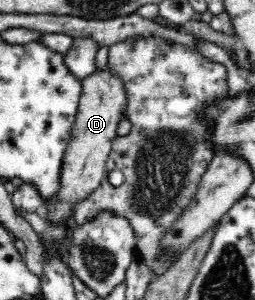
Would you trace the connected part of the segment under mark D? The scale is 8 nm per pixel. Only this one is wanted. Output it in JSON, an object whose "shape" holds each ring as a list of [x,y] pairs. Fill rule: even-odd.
{"shape":[[[109,70],[93,72],[81,81],[81,97],[77,105],[71,137],[61,159],[58,193],[45,201],[41,216],[51,225],[69,228],[77,203],[94,193],[105,178],[106,163],[113,140],[117,137],[117,125],[125,113],[125,92],[119,78]]]}

